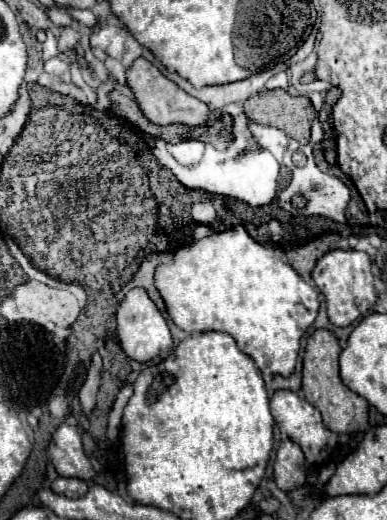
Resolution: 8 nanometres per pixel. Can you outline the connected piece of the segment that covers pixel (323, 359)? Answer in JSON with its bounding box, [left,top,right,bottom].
[303,330,367,434]

